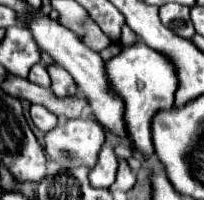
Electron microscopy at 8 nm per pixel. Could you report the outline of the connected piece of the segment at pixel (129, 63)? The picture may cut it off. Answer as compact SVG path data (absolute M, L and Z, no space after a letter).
M138 41L130 47L124 47L122 53L118 53L114 59L106 63L108 79L112 89L124 99L126 103L126 127L130 129L130 137L134 141L134 147L144 155L150 157L154 153L152 149L152 119L162 109L172 109L174 105L174 93L178 89L178 71L176 65L164 55L150 49L146 43Z

